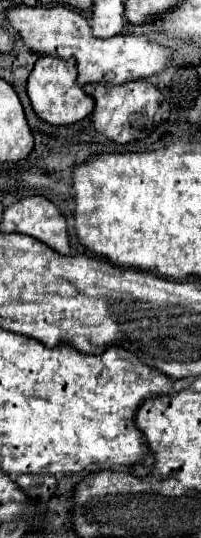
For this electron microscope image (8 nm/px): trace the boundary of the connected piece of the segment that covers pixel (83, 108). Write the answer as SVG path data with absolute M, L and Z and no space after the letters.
M41 56L27 80L27 94L31 98L31 106L35 114L53 126L69 126L93 112L93 98L87 96L81 86L77 86L77 66L75 58L61 60L55 56Z

